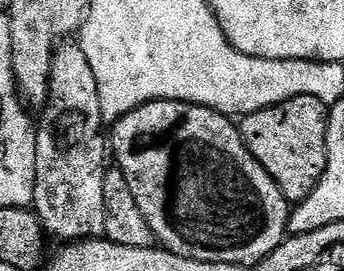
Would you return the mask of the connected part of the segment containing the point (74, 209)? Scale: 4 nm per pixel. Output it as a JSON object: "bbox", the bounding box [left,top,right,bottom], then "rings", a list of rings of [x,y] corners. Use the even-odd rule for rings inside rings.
{"bbox":[33,41,109,241],"rings":[[[71,41],[64,42],[56,50],[51,68],[49,69],[49,93],[47,94],[47,105],[42,112],[43,116],[38,116],[37,130],[35,133],[35,144],[37,145],[37,177],[35,178],[35,202],[33,210],[43,224],[43,230],[48,236],[59,241],[78,241],[80,239],[98,239],[105,236],[105,183],[103,179],[109,170],[109,143],[105,138],[105,124],[101,115],[101,102],[98,101],[97,80],[93,75],[93,70],[89,66],[89,61],[79,45]]]}

